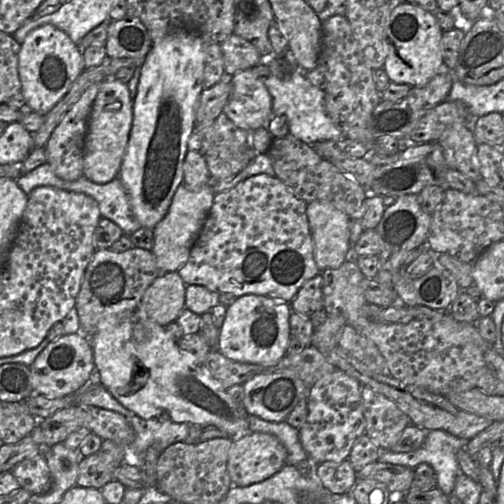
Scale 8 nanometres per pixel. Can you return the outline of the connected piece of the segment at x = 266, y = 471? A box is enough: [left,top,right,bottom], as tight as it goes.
[227,431,287,486]

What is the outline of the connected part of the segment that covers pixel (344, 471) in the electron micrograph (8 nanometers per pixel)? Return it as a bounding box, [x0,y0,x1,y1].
[316,459,357,494]

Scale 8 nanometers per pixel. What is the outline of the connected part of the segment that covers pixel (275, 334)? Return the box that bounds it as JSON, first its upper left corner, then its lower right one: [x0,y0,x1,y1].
[218,294,290,368]

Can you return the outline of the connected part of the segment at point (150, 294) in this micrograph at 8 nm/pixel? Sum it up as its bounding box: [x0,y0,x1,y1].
[135,272,186,327]

